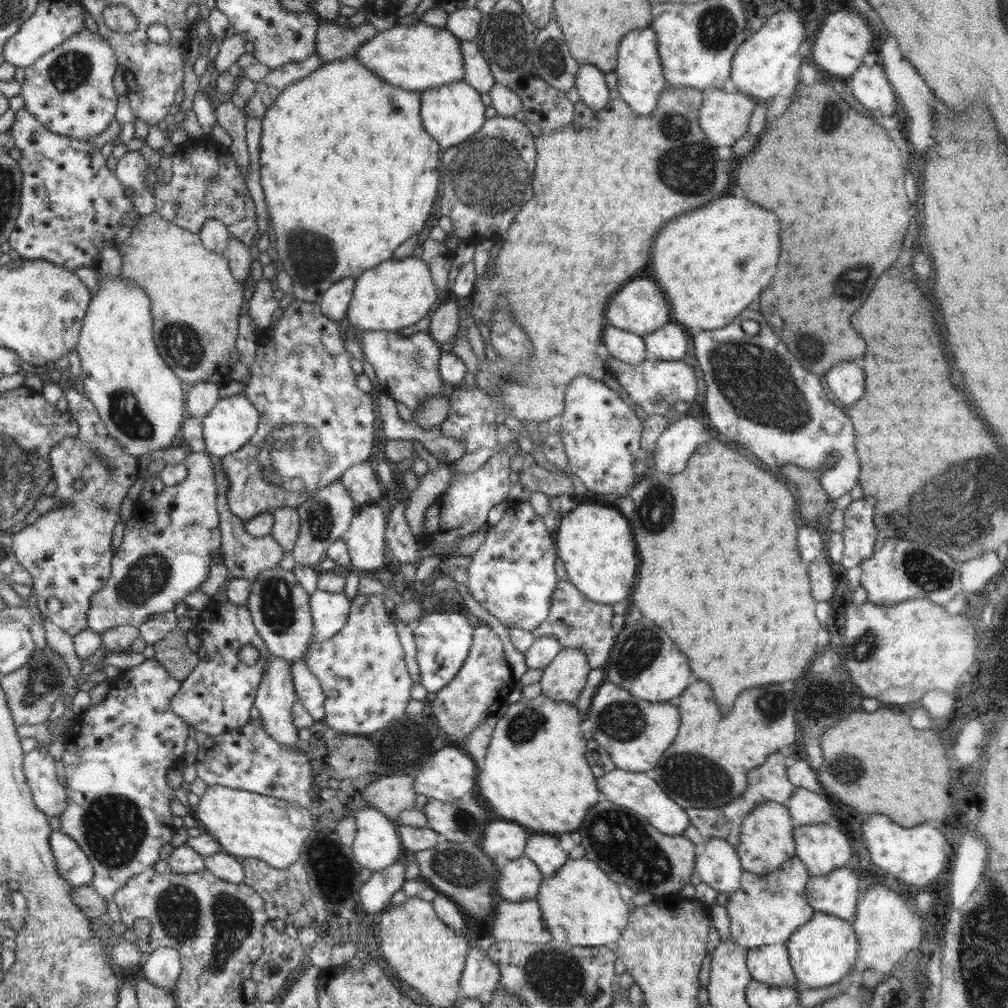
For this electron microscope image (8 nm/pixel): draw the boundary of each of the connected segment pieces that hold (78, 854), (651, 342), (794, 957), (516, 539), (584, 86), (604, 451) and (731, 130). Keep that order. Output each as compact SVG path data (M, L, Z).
M60 830L52 831L49 841L58 873L62 878L73 887L90 885L94 879L94 868L86 853L80 849L80 845L70 838L70 835L62 834Z
M666 324L652 334L646 334L643 339L649 356L666 361L683 361L688 350L688 334L682 328Z
M815 911L814 916L798 927L785 942L789 961L802 987L820 988L836 984L852 972L858 958L858 937L852 923L836 915Z
M522 502L522 503L514 503L511 504L507 509L506 512L502 515L500 522L491 526L487 530L486 538L484 543L481 544L476 551L476 553L470 557L470 566L468 566L468 580L469 580L469 593L474 597L475 601L480 603L482 608L486 609L490 615L496 617L500 620L502 625L505 625L510 628L518 628L523 629L526 631L534 631L537 627L541 627L541 625L545 622L545 619L549 616L550 605L552 603L552 596L554 593L554 589L556 584L559 582L558 576L554 571L554 564L557 559L557 550L555 546L554 540L554 533L549 532L546 529L546 524L542 521L542 516L536 514L532 505L529 502Z
M592 64L579 65L576 75L575 87L580 100L594 112L599 112L613 102L604 75L598 67Z
M578 375L568 385L560 418L558 431L562 435L570 472L596 494L629 496L629 490L638 481L634 462L644 451L641 446L644 425L623 393L614 392L602 380Z
M710 88L699 109L700 128L716 148L732 146L748 132L748 122L756 106L756 100L739 91L728 92L724 88Z

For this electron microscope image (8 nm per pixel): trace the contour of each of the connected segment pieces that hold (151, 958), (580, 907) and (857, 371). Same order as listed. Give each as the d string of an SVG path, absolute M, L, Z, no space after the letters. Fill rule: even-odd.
M158 947L154 952L145 956L142 963L144 978L150 983L174 989L181 973L181 962L178 950L172 947Z
M569 858L553 875L543 879L536 901L552 940L587 947L615 945L632 908L620 896L618 883L586 858Z
M854 362L834 364L825 375L828 388L844 406L850 406L864 394L864 370Z

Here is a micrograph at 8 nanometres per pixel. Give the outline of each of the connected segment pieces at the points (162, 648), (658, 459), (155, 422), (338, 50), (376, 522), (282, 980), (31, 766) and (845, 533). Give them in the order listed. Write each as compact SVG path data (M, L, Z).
M177 625L153 646L156 651L154 659L179 681L183 681L199 664L200 658L187 646L186 634Z
M679 415L662 431L653 456L650 461L651 469L662 472L680 472L692 452L706 442L708 438L717 436L715 429L706 429L698 416Z
M104 275L97 285L99 288L90 299L76 346L76 354L81 360L81 380L85 394L96 407L108 434L118 441L125 453L137 457L162 452L179 442L181 425L187 411L183 382L162 360L154 344L150 297L140 285L120 275Z
M320 16L318 22L314 53L320 55L322 63L353 56L362 44L366 44L377 33L376 27L370 22L343 27Z
M368 503L354 511L348 532L344 537L351 565L356 571L372 574L386 563L386 513L379 503Z
M271 921L266 922L263 935L263 953L254 962L251 974L252 982L256 984L255 1000L261 1003L279 1003L290 984L290 976L294 972L302 972L306 969L308 962L306 959L307 951L300 943L300 939L291 938L284 931L278 932L278 930L272 927Z
M34 747L24 755L23 771L32 799L49 818L59 817L66 809L67 801L66 789L58 781L55 764L48 747Z
M864 495L862 498L853 499L844 510L844 530L841 532L844 550L841 564L845 569L858 566L874 554L879 533L874 525L874 508L876 498Z

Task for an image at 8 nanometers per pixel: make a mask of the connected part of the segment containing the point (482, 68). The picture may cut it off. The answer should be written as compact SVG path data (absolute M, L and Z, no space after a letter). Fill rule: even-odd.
M460 39L460 49L462 49L462 55L464 55L463 80L479 93L489 93L497 82L492 75L492 71L490 71L488 61L482 57L475 40Z

